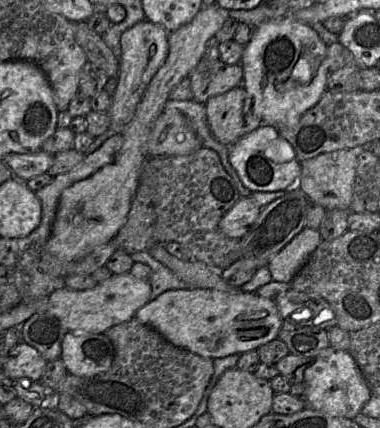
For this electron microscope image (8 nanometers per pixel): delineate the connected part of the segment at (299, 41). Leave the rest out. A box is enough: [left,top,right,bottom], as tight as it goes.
[240,16,330,129]

